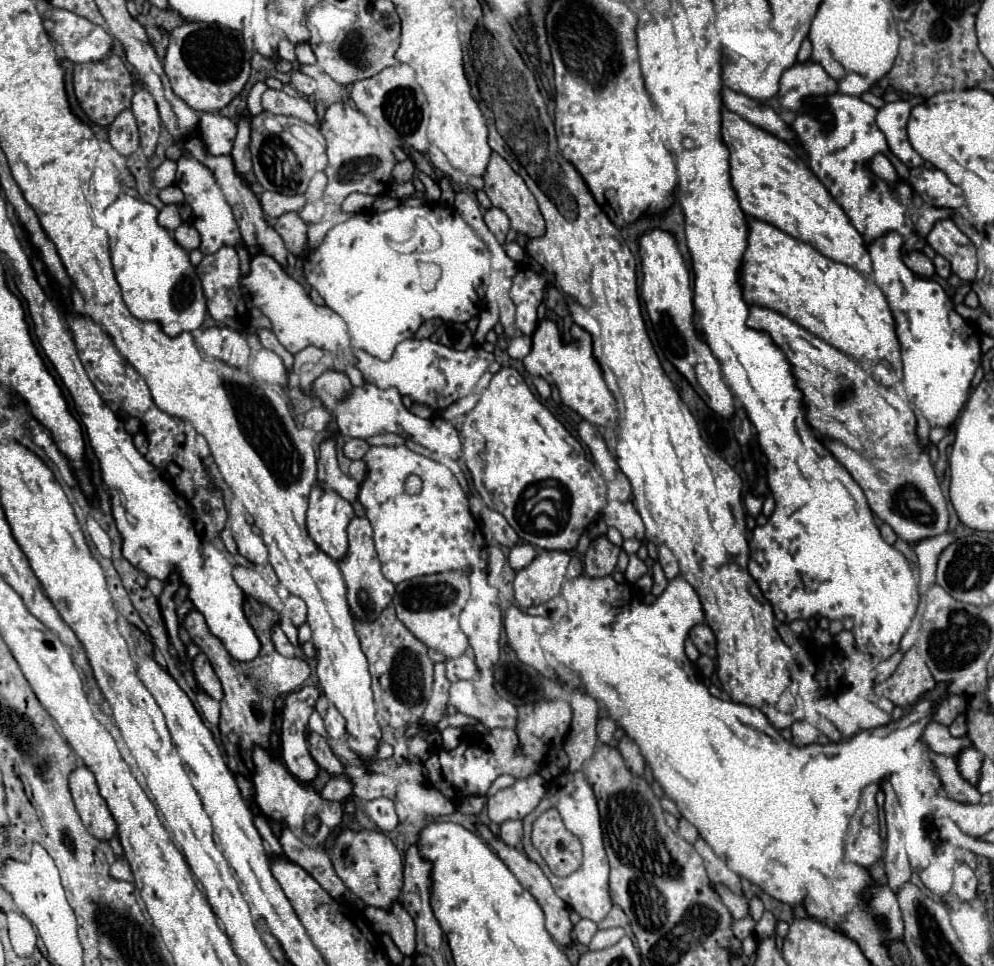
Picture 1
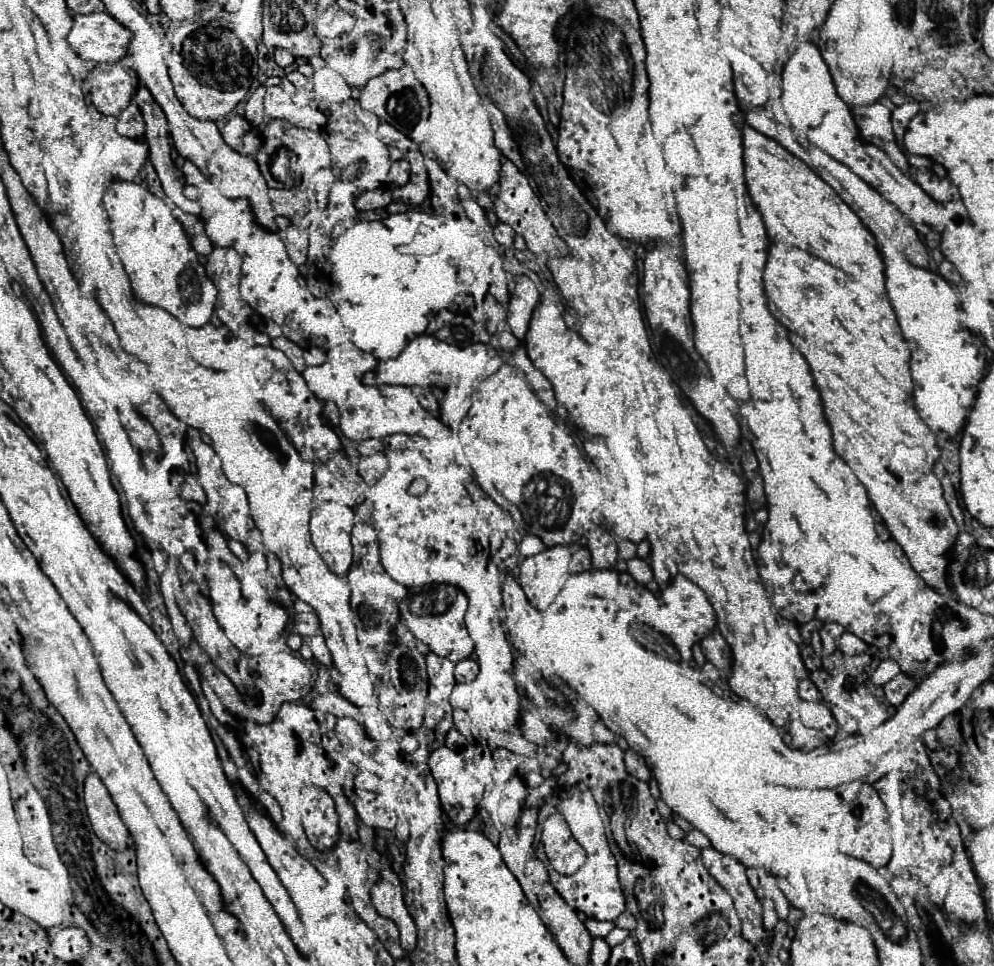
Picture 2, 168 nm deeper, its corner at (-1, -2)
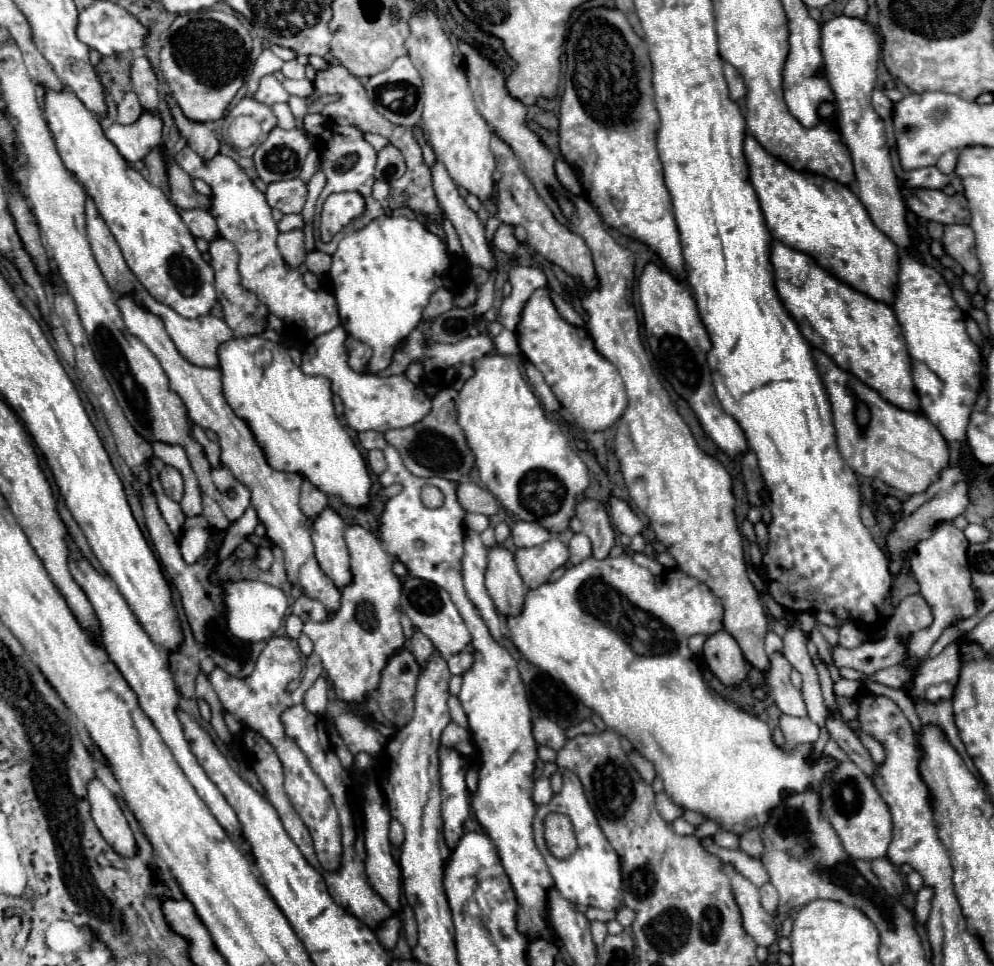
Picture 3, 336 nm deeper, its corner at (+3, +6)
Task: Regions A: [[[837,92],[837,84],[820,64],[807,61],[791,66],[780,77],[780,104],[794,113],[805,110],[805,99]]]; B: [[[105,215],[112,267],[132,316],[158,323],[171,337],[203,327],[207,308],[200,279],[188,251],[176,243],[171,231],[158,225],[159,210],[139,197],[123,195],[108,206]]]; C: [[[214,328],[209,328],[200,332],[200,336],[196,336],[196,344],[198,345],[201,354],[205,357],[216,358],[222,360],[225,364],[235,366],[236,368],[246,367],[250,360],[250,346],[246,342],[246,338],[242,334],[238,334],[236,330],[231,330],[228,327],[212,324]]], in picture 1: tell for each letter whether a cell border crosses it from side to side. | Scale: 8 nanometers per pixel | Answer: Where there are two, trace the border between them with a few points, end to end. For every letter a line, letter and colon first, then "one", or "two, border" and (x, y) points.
A: one
B: one
C: one

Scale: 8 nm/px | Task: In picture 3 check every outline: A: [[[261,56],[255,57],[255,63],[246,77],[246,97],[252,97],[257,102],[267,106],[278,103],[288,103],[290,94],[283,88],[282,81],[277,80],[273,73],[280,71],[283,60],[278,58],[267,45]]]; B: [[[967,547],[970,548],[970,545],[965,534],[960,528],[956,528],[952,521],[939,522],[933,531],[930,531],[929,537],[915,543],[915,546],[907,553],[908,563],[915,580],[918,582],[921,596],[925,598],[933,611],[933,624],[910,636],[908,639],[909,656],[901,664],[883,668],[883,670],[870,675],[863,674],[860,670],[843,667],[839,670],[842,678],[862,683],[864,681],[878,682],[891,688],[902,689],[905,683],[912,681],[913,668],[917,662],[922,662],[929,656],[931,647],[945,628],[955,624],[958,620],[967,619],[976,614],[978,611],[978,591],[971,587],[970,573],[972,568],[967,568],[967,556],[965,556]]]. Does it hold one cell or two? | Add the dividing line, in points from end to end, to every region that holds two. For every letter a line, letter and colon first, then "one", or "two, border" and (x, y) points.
A: two, border (272, 75), (266, 75), (259, 82), (254, 94), (251, 96)
B: one

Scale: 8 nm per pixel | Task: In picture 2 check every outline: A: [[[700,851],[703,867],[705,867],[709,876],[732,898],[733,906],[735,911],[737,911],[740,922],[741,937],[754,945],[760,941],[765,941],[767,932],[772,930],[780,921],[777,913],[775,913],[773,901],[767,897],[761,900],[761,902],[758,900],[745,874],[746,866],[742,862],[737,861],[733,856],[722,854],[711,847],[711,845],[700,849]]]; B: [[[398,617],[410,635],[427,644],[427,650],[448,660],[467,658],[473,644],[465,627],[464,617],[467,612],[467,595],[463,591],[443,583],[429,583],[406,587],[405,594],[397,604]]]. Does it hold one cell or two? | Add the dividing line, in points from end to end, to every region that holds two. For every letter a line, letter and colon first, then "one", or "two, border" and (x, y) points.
A: two, border (760, 902), (761, 923), (767, 931)
B: one

